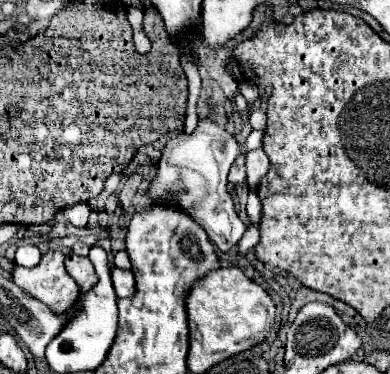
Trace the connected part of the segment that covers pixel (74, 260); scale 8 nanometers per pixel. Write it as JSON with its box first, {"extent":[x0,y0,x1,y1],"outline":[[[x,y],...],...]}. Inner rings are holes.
{"extent":[66,254,98,292],"outline":[[[68,254],[66,256],[66,270],[68,274],[72,274],[72,278],[78,282],[80,290],[82,292],[88,292],[90,288],[96,286],[98,282],[98,276],[92,268],[92,262],[90,258],[84,258],[84,256],[76,256],[76,254]]]}

